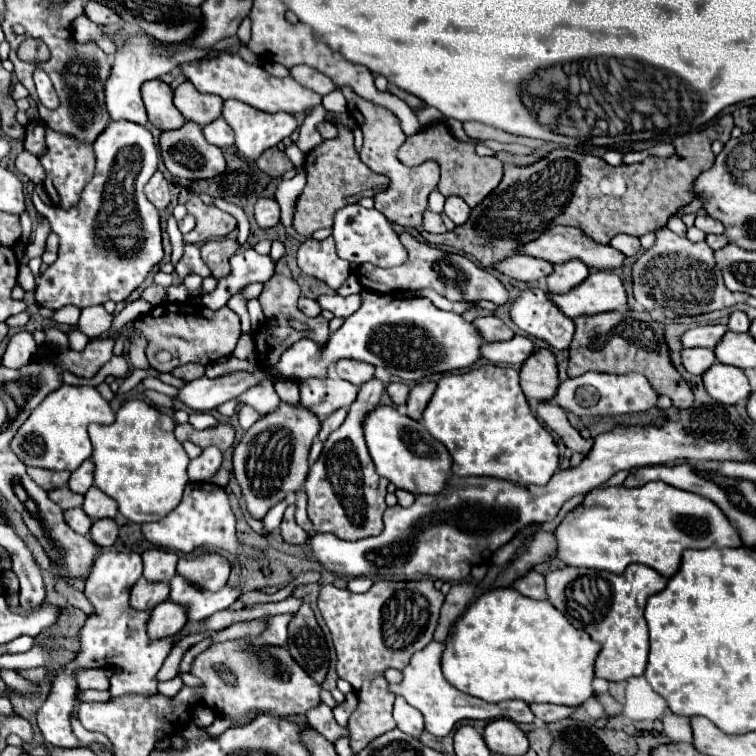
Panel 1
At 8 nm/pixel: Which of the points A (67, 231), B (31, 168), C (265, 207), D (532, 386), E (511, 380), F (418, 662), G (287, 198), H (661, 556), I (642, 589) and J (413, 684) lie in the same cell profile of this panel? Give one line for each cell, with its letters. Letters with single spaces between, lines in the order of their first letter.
A
B
C
D
E
F J
G
H
I

